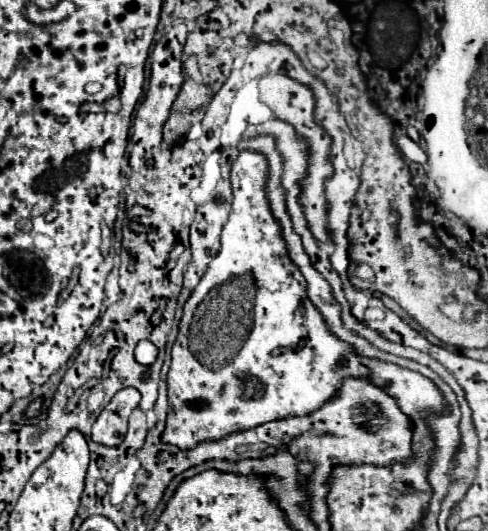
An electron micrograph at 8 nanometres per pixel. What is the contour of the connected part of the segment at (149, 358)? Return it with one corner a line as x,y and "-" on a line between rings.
142,340
136,346
136,360
140,364
154,364
156,362
156,356
158,356
158,348
150,340

